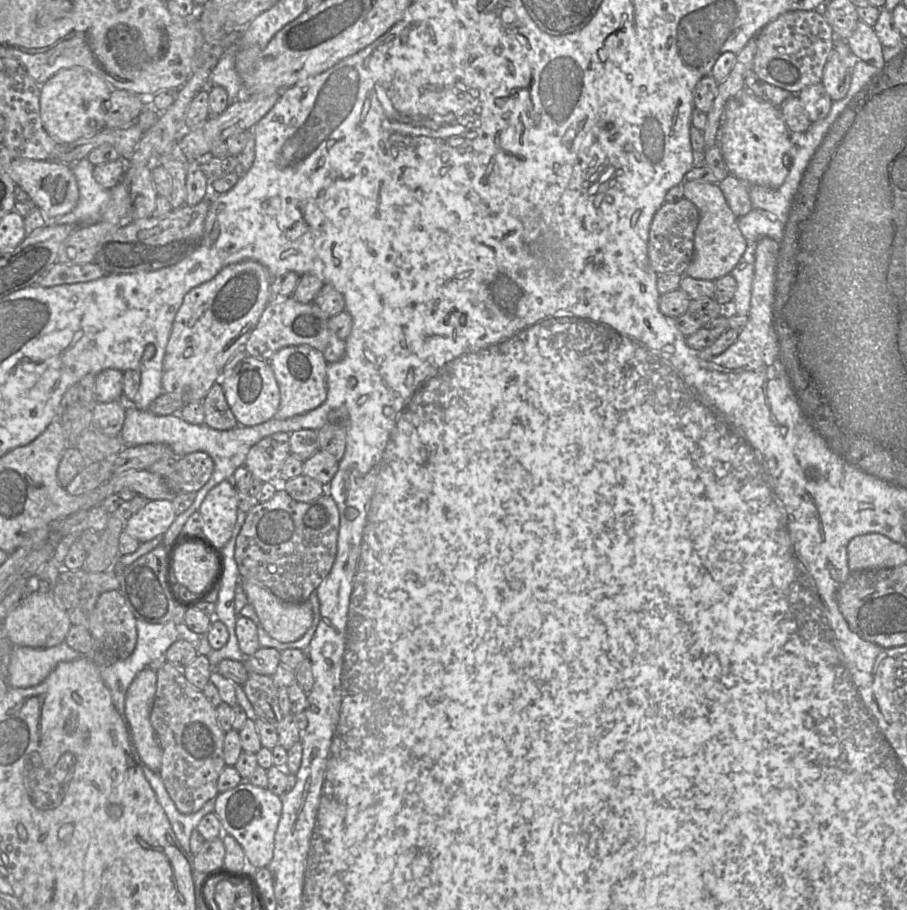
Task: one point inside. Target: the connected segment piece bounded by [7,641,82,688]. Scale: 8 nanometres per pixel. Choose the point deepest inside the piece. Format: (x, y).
(27, 667)

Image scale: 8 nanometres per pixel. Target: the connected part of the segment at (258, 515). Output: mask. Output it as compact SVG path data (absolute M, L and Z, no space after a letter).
M283 488L278 489L271 499L266 502L255 503L246 514L246 519L244 524L241 527L241 530L236 538L235 544L235 561L240 572L240 577L242 579L252 580L255 583L261 584L269 589L275 596L281 599L284 602L288 603L298 603L306 602L310 594L318 588L321 582L330 572L333 563L336 558L337 546L338 546L338 537L340 529L340 514L337 507L337 504L333 497L328 493L324 493L322 496L310 502L300 502L294 500Z

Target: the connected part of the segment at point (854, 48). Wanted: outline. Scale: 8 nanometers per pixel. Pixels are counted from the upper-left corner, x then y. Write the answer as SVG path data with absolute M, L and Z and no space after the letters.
M859 22L854 33L847 40L847 44L856 59L878 69L884 67L883 46L874 28Z

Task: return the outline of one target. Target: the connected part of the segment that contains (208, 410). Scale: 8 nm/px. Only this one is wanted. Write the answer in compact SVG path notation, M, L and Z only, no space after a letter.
M215 383L203 400L204 424L216 430L230 430L238 426L220 383Z

